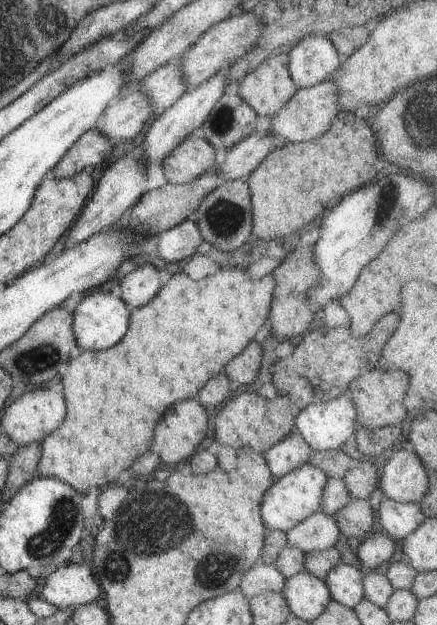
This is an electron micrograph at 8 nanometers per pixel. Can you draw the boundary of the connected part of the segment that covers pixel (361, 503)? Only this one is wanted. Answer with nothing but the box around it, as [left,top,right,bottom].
[333,499,372,541]

